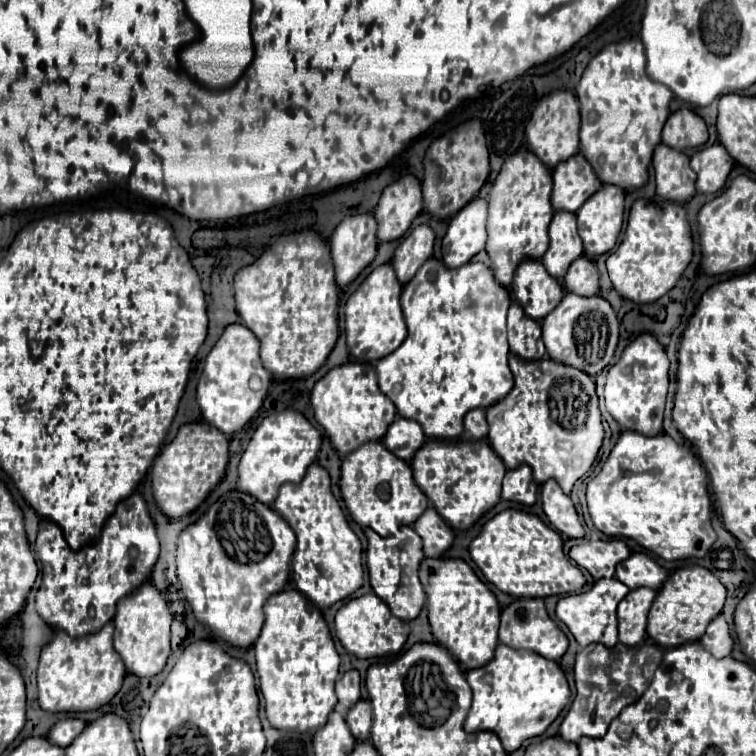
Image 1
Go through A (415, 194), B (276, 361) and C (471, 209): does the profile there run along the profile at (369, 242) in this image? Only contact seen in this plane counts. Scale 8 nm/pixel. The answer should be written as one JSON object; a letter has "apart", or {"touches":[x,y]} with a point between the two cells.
{"A":{"touches":[376,226]},"B":{"touches":[333,266]},"C":"apart"}

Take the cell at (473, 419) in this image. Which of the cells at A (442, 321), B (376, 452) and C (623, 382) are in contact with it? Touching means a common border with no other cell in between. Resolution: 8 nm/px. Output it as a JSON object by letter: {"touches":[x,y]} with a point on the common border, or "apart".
{"A":{"touches":[464,418]},"B":"apart","C":"apart"}

